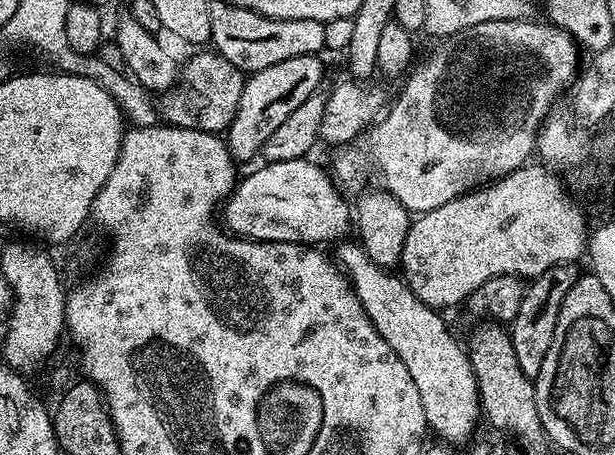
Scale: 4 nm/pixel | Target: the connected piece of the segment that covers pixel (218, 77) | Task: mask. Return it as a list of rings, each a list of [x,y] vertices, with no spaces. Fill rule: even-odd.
[[[197,51],[193,58],[190,59],[189,62],[184,62],[183,68],[179,73],[179,80],[176,85],[173,86],[172,89],[160,94],[159,97],[159,115],[160,118],[167,122],[170,125],[177,125],[180,129],[198,129],[199,131],[203,131],[204,133],[215,133],[218,135],[224,134],[226,130],[229,128],[229,124],[231,123],[231,119],[235,119],[235,111],[239,111],[239,95],[243,91],[243,87],[245,86],[245,78],[246,74],[233,66],[230,61],[227,60],[226,57],[222,57],[220,53],[216,51],[208,51],[209,53],[201,53],[205,51]]]

